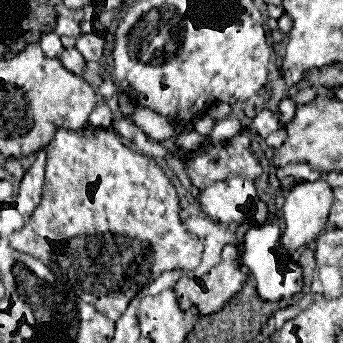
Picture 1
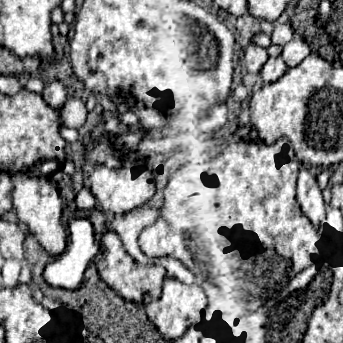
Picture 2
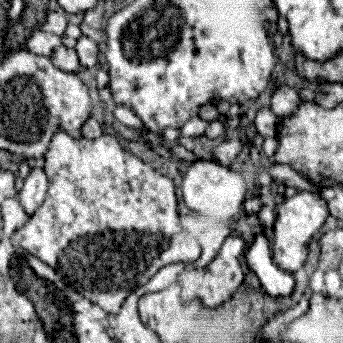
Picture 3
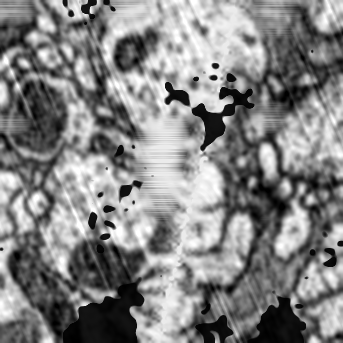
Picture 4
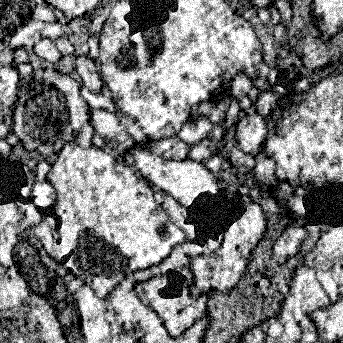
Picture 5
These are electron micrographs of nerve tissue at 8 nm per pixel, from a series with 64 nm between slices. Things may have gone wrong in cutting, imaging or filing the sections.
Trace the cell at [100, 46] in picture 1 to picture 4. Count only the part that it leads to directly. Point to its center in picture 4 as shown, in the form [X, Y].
[83, 73]

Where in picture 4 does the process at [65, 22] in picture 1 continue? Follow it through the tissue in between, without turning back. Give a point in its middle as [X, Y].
[45, 23]

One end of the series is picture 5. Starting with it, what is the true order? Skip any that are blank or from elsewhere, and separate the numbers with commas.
5, 4, 3, 2, 1

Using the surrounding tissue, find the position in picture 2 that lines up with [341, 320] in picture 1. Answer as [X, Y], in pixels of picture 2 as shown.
[0, 311]

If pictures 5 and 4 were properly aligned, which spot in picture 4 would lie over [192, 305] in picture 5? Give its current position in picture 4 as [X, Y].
[192, 298]

